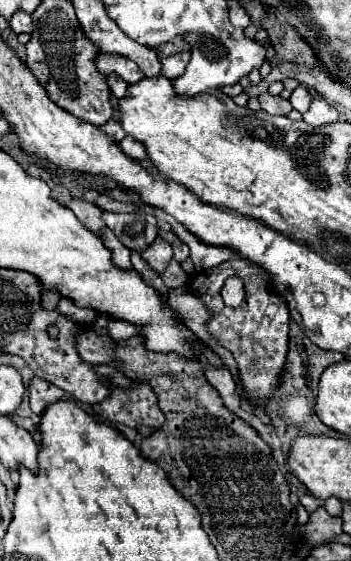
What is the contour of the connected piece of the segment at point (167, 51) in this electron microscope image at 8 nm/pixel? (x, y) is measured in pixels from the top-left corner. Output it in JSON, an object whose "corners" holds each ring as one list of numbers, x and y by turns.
{"corners":[[181,38,181,42,167,42,159,48,159,56,171,56,171,54,177,54,177,52,183,52,183,50,189,50,189,44]]}

